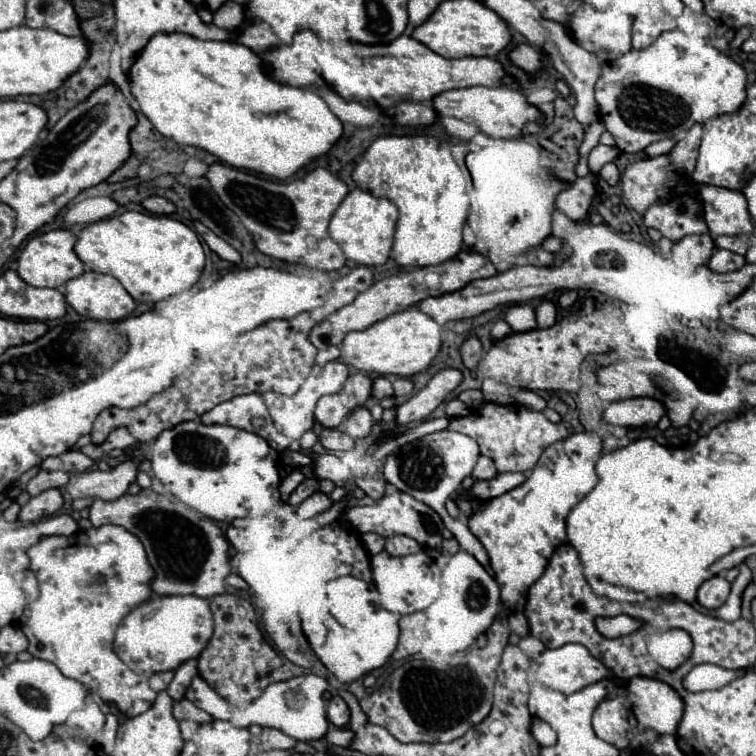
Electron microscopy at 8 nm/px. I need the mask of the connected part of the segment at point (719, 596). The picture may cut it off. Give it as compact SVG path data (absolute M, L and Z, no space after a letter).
M712 577L702 583L698 589L698 603L706 609L716 609L720 607L730 593L730 583L724 577Z

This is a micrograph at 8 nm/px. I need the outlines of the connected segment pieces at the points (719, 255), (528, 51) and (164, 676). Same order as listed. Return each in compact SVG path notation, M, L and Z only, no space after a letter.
M716 249L708 267L716 273L728 273L728 271L740 269L744 263L746 263L746 259L742 255L736 255L736 253L726 251L726 249Z
M518 45L518 47L510 53L510 59L512 59L514 65L522 67L524 71L534 73L534 71L538 71L538 69L542 67L544 55L542 55L540 49L536 49L536 47L532 47L532 45Z
M164 671L164 673L152 673L150 679L148 679L148 685L154 689L154 691L164 691L168 687L168 683L172 681L174 673L172 671Z

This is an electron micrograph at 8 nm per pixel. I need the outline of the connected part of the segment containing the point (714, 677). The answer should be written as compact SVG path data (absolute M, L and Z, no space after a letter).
M702 663L696 665L686 677L684 677L684 687L688 691L708 691L708 689L722 689L730 681L742 677L746 671L736 671L736 669L722 669L718 665Z

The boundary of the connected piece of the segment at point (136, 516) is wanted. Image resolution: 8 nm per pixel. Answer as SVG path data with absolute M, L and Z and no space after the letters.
M142 489L138 495L122 495L116 501L94 499L90 507L94 527L104 523L122 525L134 533L146 547L148 561L156 571L152 591L158 595L198 595L210 599L224 593L224 579L230 575L228 541L222 531L188 505L156 495L152 489Z

